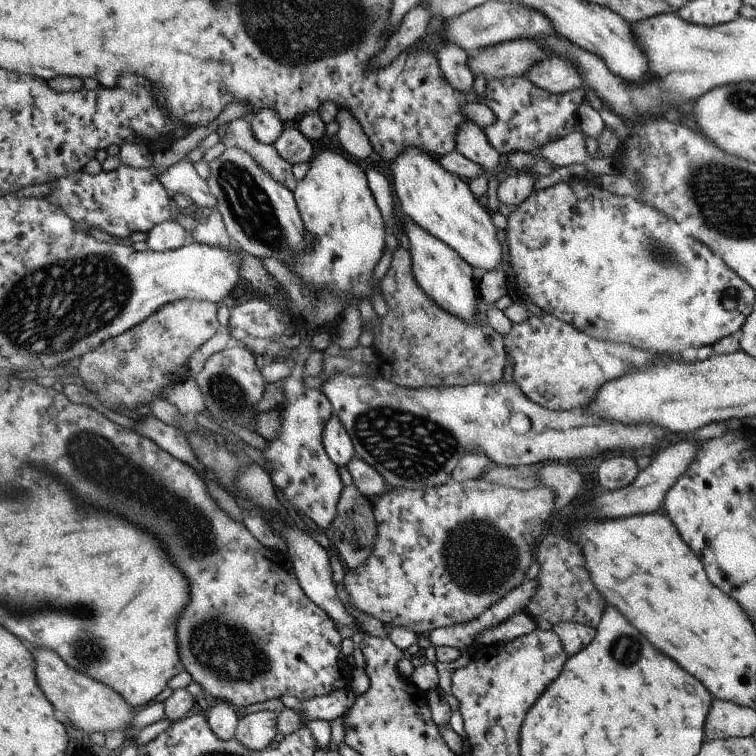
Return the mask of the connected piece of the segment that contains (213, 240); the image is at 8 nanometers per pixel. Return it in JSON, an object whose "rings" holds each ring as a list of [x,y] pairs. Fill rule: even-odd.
{"rings":[[[216,210],[199,216],[189,240],[198,244],[207,244],[207,246],[217,246],[217,248],[232,247],[225,226],[223,226],[221,214]]]}

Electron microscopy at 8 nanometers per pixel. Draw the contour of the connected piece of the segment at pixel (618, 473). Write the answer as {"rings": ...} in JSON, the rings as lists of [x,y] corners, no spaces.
{"rings":[[[620,453],[605,458],[597,466],[597,484],[607,490],[617,490],[629,486],[637,477],[638,468],[633,458],[622,456]]]}

